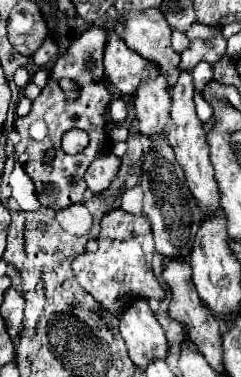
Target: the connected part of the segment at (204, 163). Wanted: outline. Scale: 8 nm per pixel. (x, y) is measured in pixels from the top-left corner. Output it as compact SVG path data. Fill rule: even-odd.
M185 69L185 71L181 71L179 81L171 91L171 127L169 127L169 133L167 133L167 141L173 147L181 169L185 171L189 191L199 201L203 213L211 213L219 207L219 193L217 193L217 183L215 183L215 177L213 177L213 167L211 167L211 161L209 161L209 145L205 141L203 123L199 121L199 117L195 113L193 93L195 93L193 75L191 75L191 69Z

